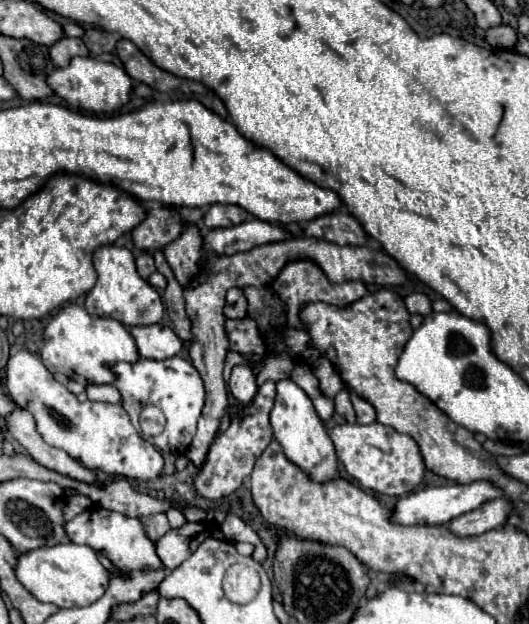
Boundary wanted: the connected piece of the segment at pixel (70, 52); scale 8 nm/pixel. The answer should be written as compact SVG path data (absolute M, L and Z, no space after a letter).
M74 37L58 39L48 51L50 51L50 59L54 61L56 67L66 67L68 61L74 55L88 55L88 49L86 49L84 41L82 39L74 39Z

